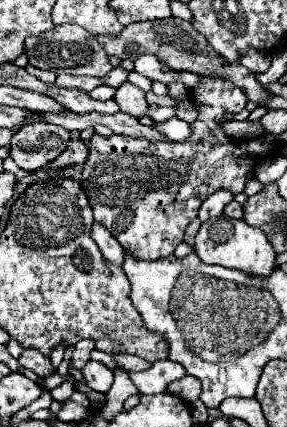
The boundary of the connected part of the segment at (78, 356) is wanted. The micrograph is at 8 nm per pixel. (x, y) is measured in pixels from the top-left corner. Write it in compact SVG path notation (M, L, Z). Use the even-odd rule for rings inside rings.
M80 340L76 346L74 346L74 352L70 356L70 364L72 368L76 370L82 370L86 366L86 362L90 360L90 352L94 350L94 342L92 340Z

